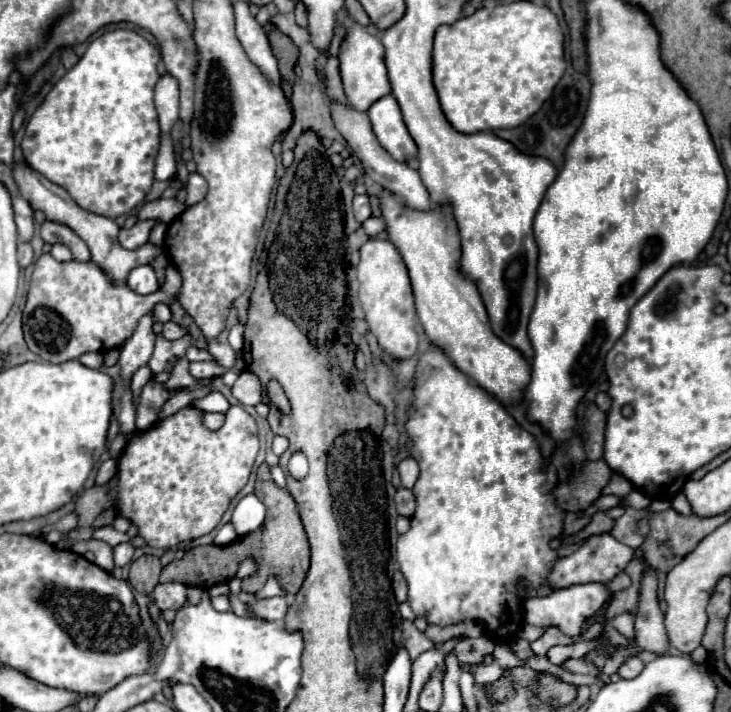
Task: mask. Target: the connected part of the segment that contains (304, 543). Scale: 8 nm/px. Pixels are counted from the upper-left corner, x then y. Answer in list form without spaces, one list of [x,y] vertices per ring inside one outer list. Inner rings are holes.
[[[260,464],[258,472],[256,472],[254,494],[264,502],[264,506],[268,508],[266,512],[270,512],[268,514],[270,518],[266,518],[258,530],[238,538],[236,542],[232,542],[228,546],[210,544],[210,546],[196,546],[196,548],[188,550],[182,560],[174,560],[162,570],[160,582],[182,582],[182,584],[198,586],[198,588],[206,590],[216,584],[228,582],[238,572],[240,564],[246,558],[252,558],[252,560],[256,560],[258,570],[254,572],[254,576],[246,578],[244,592],[256,594],[266,584],[268,576],[276,576],[288,596],[296,594],[310,568],[310,544],[308,544],[308,536],[304,532],[302,520],[296,510],[296,502],[292,500],[292,494],[286,488],[278,488],[274,484],[268,464]]]

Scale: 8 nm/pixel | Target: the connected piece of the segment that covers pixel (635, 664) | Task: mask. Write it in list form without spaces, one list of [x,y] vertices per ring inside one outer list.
[[[634,656],[634,658],[630,658],[628,662],[624,662],[624,664],[618,668],[618,676],[620,676],[620,678],[636,678],[642,670],[644,670],[644,664],[640,662],[638,656]]]

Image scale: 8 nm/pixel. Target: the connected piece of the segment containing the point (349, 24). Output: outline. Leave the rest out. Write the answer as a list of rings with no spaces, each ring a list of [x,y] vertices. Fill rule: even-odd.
[[[340,10],[338,12],[338,26],[346,32],[340,44],[340,52],[338,52],[338,60],[340,60],[340,76],[342,76],[342,84],[344,84],[344,92],[348,102],[356,108],[356,110],[368,110],[378,98],[390,94],[390,82],[386,76],[386,64],[384,64],[384,46],[380,44],[380,40],[372,34],[368,34],[368,30],[360,24],[356,24],[356,20],[352,20],[348,16],[348,12]]]

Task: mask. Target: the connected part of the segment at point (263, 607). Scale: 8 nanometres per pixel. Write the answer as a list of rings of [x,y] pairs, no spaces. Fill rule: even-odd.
[[[286,596],[264,598],[264,600],[258,600],[256,604],[252,604],[250,608],[260,618],[266,618],[266,620],[284,620],[284,616],[286,616],[286,612],[290,608],[290,600]]]

